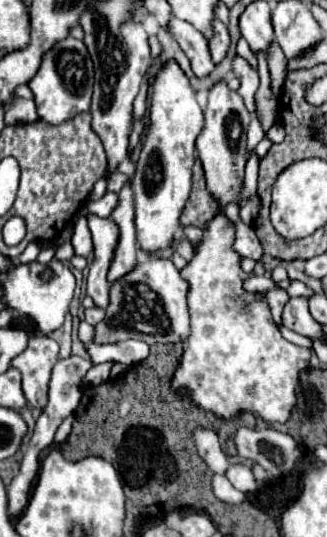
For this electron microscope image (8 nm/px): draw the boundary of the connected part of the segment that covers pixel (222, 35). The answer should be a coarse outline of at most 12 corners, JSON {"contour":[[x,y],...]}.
{"contour":[[214,20],[212,60],[220,64],[230,48],[228,28]]}

